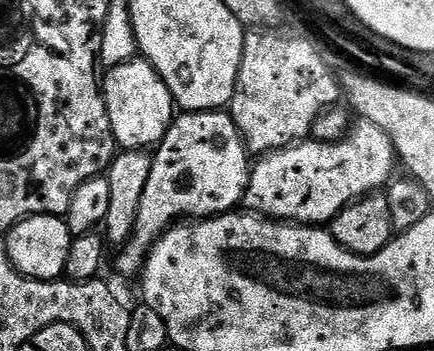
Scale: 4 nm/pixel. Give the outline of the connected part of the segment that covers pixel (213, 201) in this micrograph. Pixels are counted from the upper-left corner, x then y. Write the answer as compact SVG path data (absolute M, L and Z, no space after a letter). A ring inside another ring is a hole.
M227 111L184 112L177 115L152 156L150 182L146 182L146 190L142 190L142 206L138 206L138 218L132 236L117 251L120 252L116 256L117 270L124 276L135 277L143 269L144 261L148 259L148 253L152 251L157 238L181 218L207 220L210 216L222 216L239 209L244 203L244 195L252 178L252 165L244 135Z

